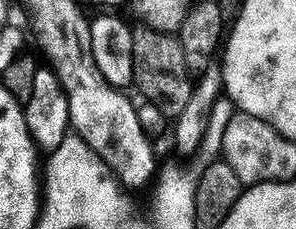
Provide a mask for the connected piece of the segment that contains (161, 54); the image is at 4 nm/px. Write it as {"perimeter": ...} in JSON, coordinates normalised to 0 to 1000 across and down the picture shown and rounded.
{"perimeter":[[[470,114],[453,127],[446,175],[453,380],[470,380],[480,432],[493,450],[527,454],[561,507],[595,515],[625,480],[652,380],[652,332],[632,306],[625,236],[605,197],[601,153]]]}

